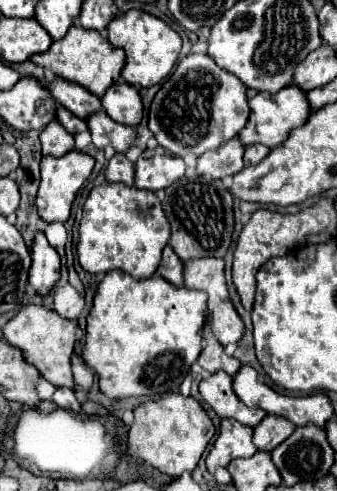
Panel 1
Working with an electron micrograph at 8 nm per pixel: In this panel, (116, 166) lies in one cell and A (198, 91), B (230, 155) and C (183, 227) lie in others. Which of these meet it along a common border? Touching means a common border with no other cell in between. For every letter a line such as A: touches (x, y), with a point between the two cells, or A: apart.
A: apart
B: apart
C: apart

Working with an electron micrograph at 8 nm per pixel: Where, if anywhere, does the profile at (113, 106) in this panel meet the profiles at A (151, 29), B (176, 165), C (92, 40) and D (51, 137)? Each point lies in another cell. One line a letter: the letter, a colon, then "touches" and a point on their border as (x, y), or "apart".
A: touches (130, 83)
B: apart
C: touches (109, 86)
D: apart

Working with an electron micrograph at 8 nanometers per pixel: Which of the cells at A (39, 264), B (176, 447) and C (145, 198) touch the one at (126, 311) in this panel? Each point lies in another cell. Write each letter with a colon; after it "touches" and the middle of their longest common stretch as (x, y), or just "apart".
A: apart
B: touches (170, 393)
C: touches (129, 274)

